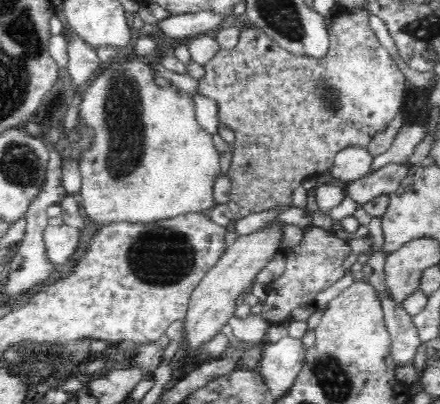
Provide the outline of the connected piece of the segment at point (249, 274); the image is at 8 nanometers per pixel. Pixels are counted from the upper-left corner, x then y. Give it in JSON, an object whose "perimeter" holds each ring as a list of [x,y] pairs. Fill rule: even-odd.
{"perimeter":[[[276,216],[276,219],[258,227],[254,233],[238,234],[230,245],[225,244],[223,252],[192,292],[183,329],[190,349],[195,351],[202,348],[202,343],[209,340],[214,332],[228,322],[229,317],[234,314],[235,299],[238,295],[244,291],[257,290],[255,285],[257,273],[268,264],[275,253],[281,251],[287,225],[286,221],[280,221]]]}

